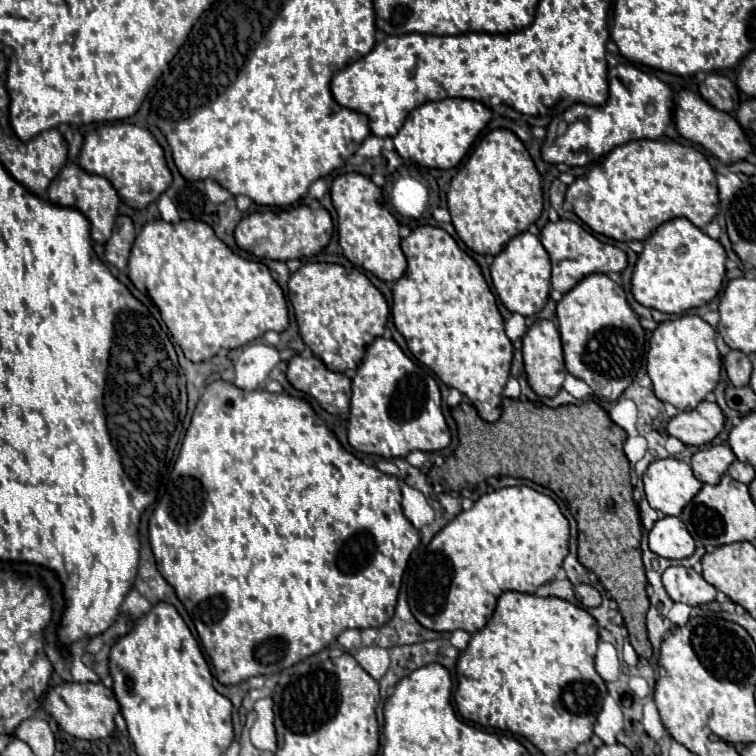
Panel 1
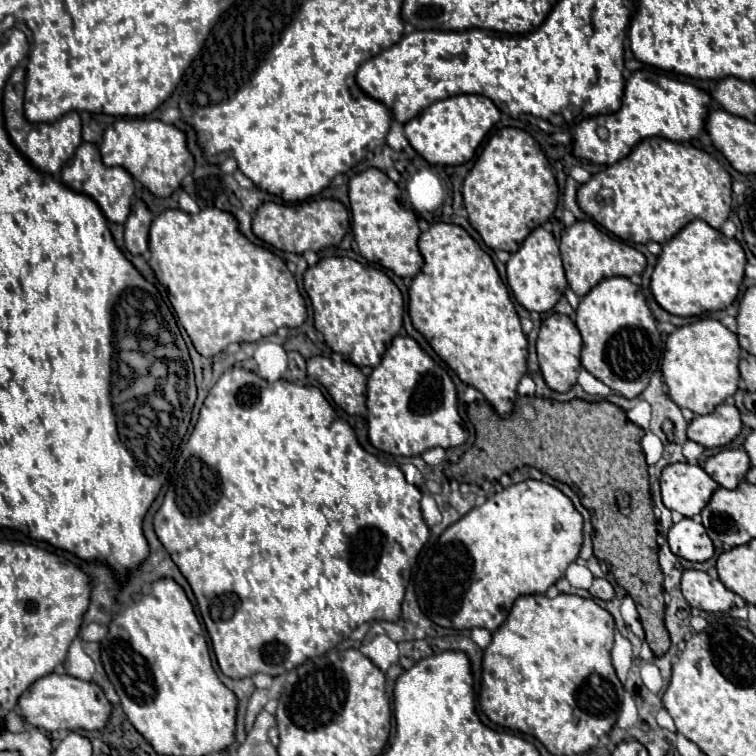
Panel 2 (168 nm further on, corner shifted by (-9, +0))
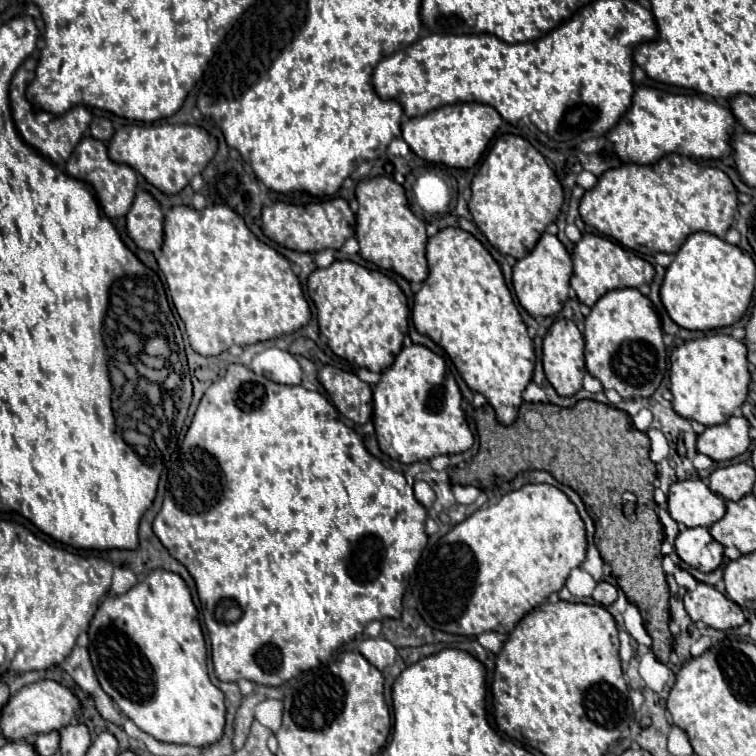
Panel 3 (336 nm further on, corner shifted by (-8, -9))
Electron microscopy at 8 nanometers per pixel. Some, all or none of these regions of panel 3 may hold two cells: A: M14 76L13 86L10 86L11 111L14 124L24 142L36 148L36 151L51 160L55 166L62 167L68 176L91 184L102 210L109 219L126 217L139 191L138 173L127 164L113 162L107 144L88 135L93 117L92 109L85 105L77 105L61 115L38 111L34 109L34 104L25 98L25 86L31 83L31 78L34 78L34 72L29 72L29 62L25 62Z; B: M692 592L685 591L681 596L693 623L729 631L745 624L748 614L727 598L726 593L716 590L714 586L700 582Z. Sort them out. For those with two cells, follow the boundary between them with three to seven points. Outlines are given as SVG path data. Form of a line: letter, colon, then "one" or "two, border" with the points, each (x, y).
A: two, border (87, 135), (74, 146), (64, 167)
B: one

